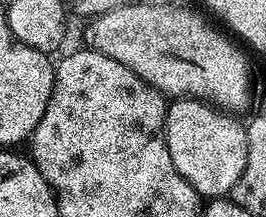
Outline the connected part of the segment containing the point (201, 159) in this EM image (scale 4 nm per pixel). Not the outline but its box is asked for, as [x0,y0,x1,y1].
[165,97,247,199]

